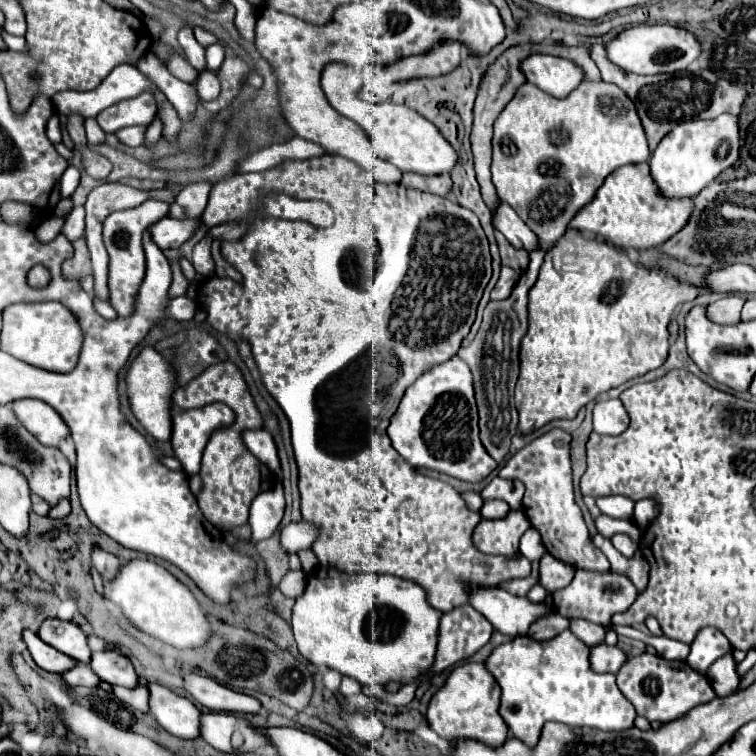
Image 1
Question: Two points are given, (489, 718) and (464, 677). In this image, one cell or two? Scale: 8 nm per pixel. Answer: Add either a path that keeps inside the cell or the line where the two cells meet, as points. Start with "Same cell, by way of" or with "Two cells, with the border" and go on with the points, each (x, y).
Same cell, by way of (482, 717), (482, 708)

